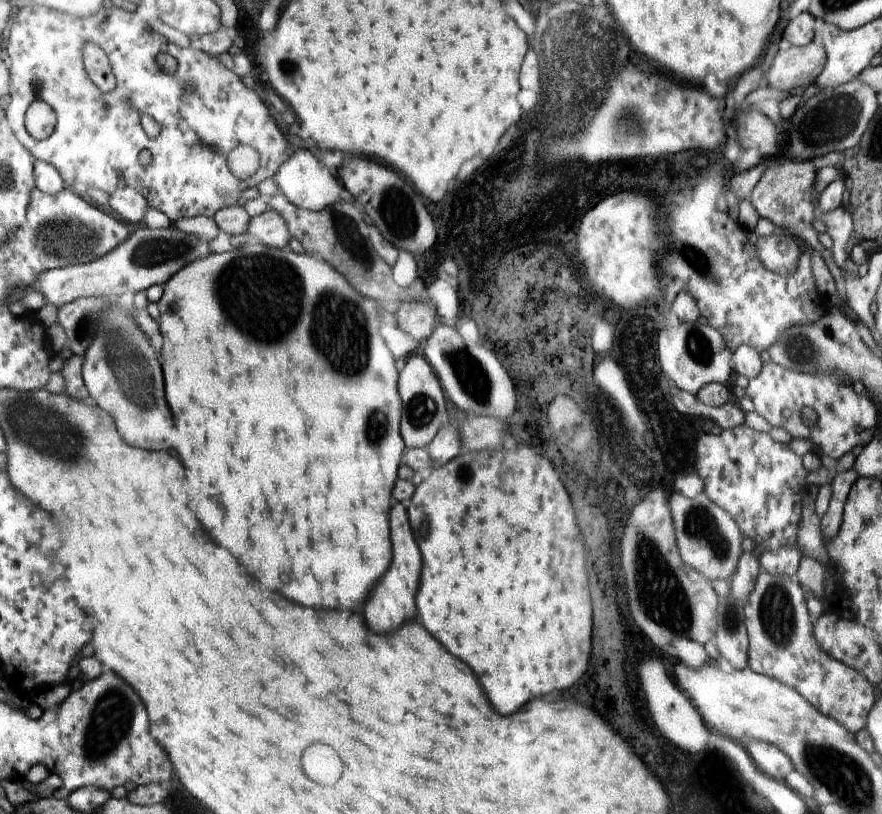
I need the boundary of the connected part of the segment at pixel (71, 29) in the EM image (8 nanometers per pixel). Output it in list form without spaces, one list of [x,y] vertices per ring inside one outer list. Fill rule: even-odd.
[[[26,4],[20,8],[20,12],[16,14],[16,18],[12,20],[10,24],[10,32],[8,32],[8,46],[6,46],[6,52],[12,60],[12,66],[10,66],[9,77],[10,80],[10,102],[5,109],[7,112],[7,120],[10,122],[11,128],[15,131],[15,135],[19,137],[19,140],[23,143],[24,148],[28,149],[36,159],[46,161],[48,164],[53,164],[59,169],[60,176],[63,177],[65,186],[73,186],[73,189],[82,189],[83,191],[91,188],[95,188],[109,195],[117,189],[117,173],[120,172],[124,176],[126,186],[139,192],[149,203],[152,209],[159,210],[162,214],[165,214],[173,223],[179,218],[184,217],[197,217],[207,216],[213,218],[213,216],[224,207],[231,207],[236,205],[239,198],[242,198],[242,191],[246,188],[256,187],[258,188],[260,182],[265,178],[275,178],[277,170],[286,163],[289,156],[292,156],[294,152],[288,141],[284,137],[284,134],[280,131],[280,128],[276,124],[274,118],[268,113],[266,105],[264,105],[263,95],[257,94],[252,89],[249,89],[242,83],[242,79],[236,76],[233,72],[230,72],[224,64],[221,63],[218,55],[207,53],[204,49],[199,47],[199,44],[194,42],[193,45],[187,48],[178,47],[172,42],[168,41],[164,36],[158,34],[153,29],[146,29],[142,17],[138,18],[138,14],[130,14],[130,11],[122,10],[122,8],[116,8],[116,5],[110,6],[110,8],[99,8],[90,17],[77,17],[68,16],[65,12],[58,12],[58,10],[50,10],[50,8],[44,8],[44,6],[34,6],[34,4]],[[92,41],[92,44],[102,48],[102,50],[108,55],[114,76],[115,87],[110,92],[102,92],[86,74],[83,65],[83,48],[84,45]],[[158,54],[170,54],[174,60],[178,63],[178,68],[174,74],[168,74],[164,70],[160,69],[156,56]],[[34,101],[44,101],[52,107],[52,110],[56,113],[56,124],[52,134],[48,138],[42,140],[36,140],[25,127],[25,112],[28,110],[30,104]],[[140,115],[152,116],[158,124],[161,126],[160,134],[157,138],[150,138],[140,125]],[[238,145],[251,146],[259,154],[259,167],[258,170],[246,180],[239,179],[225,164],[228,154],[234,150]],[[142,150],[150,150],[152,154],[152,163],[149,166],[143,166],[140,164],[140,152]]]

